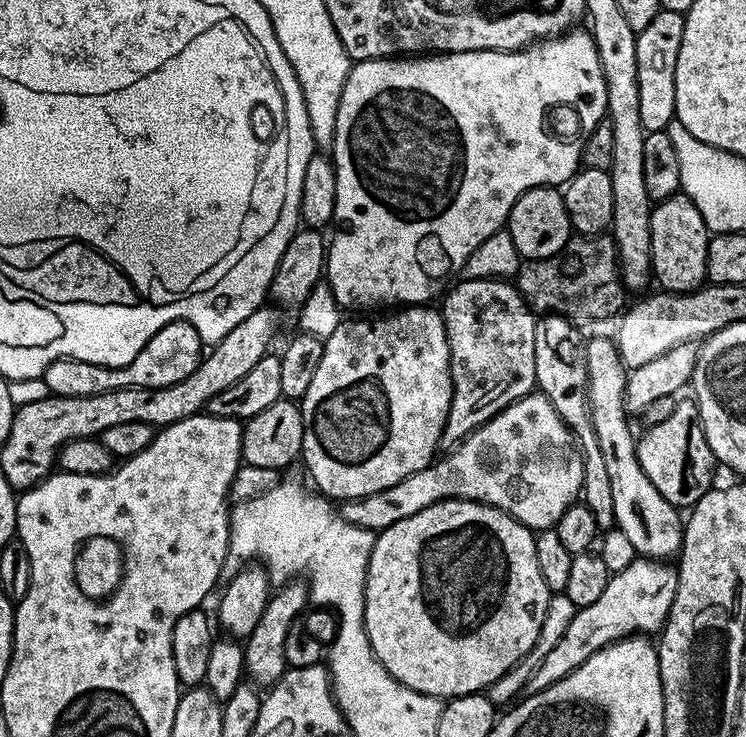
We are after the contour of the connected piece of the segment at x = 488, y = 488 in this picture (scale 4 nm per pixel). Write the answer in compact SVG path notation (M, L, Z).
M538 390L506 406L506 410L473 430L453 448L456 449L449 456L441 455L422 470L402 478L402 482L386 486L386 490L378 490L378 494L343 501L338 508L340 517L354 526L379 534L385 528L394 526L394 522L402 522L402 518L410 518L410 514L418 514L418 510L426 510L426 506L434 506L439 500L477 500L479 504L489 504L491 508L508 513L519 524L533 530L543 530L555 528L565 510L577 503L584 487L584 459L580 457L572 431L566 422L562 422L562 418L558 418L558 410L554 410L554 406L550 406Z

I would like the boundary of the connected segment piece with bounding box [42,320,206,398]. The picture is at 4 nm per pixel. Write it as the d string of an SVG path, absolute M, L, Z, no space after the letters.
M175 320L162 326L162 330L158 330L158 334L154 334L154 338L150 338L150 342L142 346L142 350L138 350L138 358L134 358L134 362L126 366L104 368L101 364L82 362L78 358L64 356L60 360L50 362L42 378L49 393L62 398L90 398L90 394L102 394L119 388L161 388L174 386L182 382L182 378L190 378L190 374L198 370L205 355L206 345L201 340L198 330L194 330L190 322Z

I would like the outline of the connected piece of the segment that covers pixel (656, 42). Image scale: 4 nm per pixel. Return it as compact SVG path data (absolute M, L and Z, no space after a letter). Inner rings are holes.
M661 10L642 30L636 38L638 46L638 114L642 114L642 126L645 133L663 132L668 125L673 123L676 114L676 98L678 93L674 90L674 70L678 66L678 50L682 46L682 34L684 33L683 12L666 12Z

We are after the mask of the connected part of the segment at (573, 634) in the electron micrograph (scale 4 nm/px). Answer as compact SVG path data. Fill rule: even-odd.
M637 558L621 572L609 575L606 590L598 597L598 602L585 608L577 608L558 644L534 669L526 687L527 691L533 693L546 690L554 682L578 670L578 666L582 666L586 658L608 644L627 640L637 634L659 633L668 620L674 594L678 590L676 568L670 565L671 563L659 560Z

